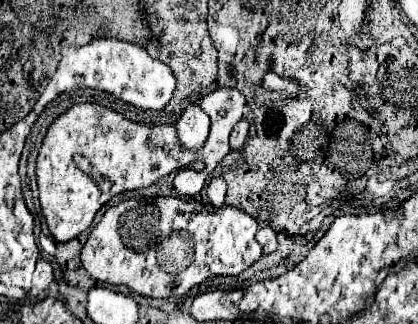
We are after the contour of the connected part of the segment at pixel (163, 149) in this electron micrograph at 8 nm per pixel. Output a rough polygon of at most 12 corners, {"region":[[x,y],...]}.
{"region":[[96,103],[48,127],[38,199],[66,243],[114,195],[174,173],[172,123]]}

